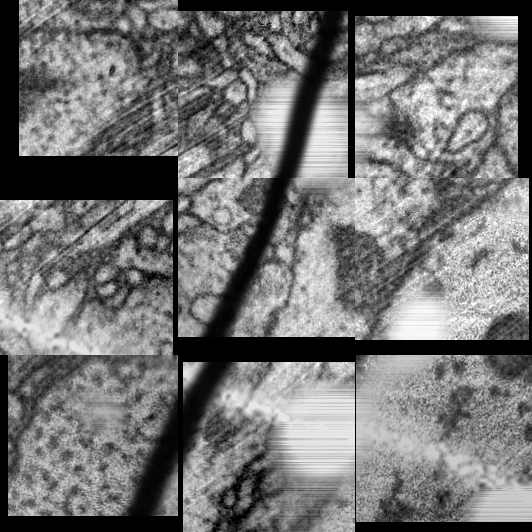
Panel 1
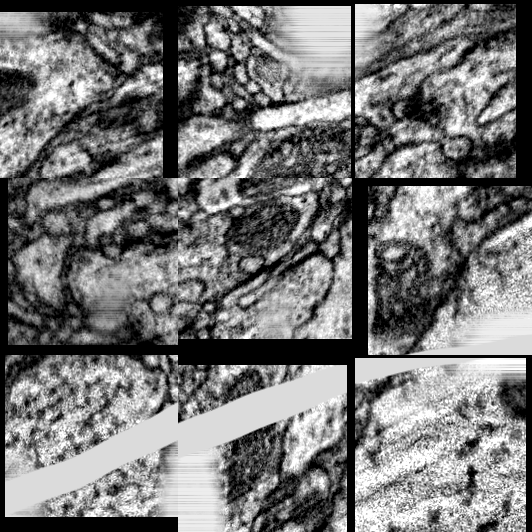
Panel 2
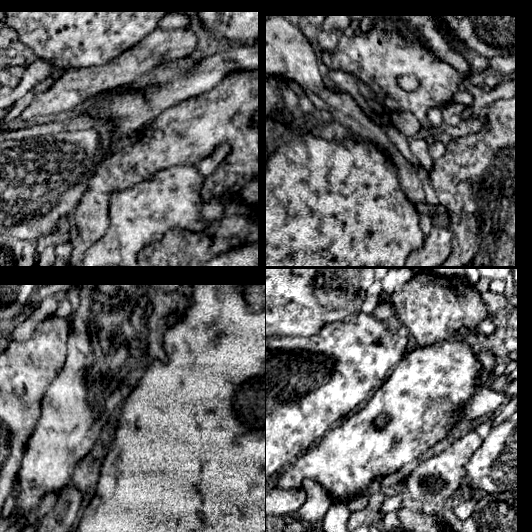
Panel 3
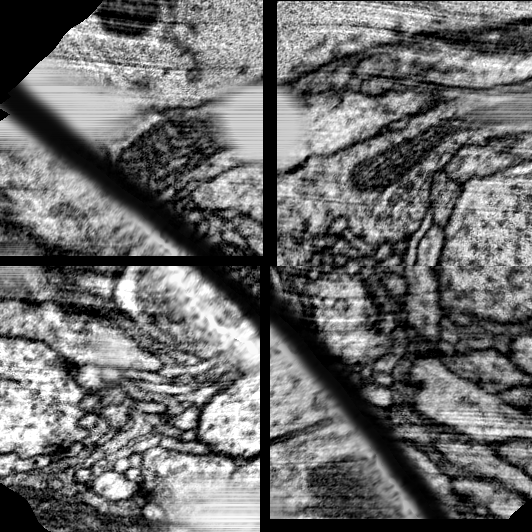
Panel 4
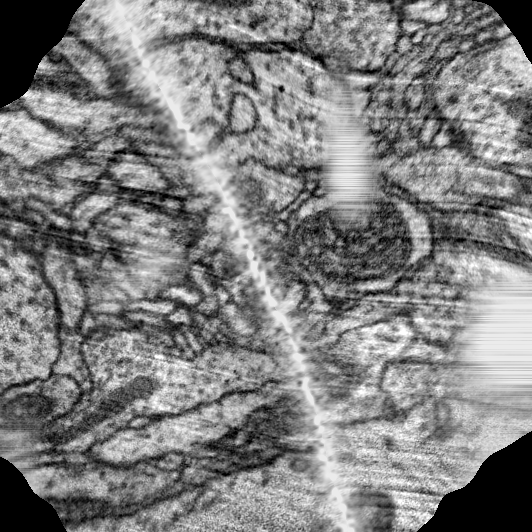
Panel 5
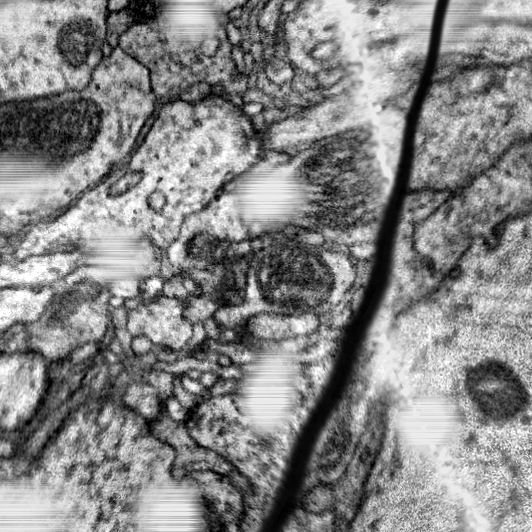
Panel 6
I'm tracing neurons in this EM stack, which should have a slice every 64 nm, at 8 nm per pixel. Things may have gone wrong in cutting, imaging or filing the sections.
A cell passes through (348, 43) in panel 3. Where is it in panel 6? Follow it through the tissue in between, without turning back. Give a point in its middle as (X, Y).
(168, 328)

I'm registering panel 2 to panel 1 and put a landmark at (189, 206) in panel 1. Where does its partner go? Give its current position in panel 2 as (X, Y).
(178, 194)

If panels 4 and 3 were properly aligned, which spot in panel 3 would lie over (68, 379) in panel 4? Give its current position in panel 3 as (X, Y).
(59, 58)

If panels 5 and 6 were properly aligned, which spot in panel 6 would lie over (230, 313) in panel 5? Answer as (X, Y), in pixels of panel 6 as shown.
(274, 320)

